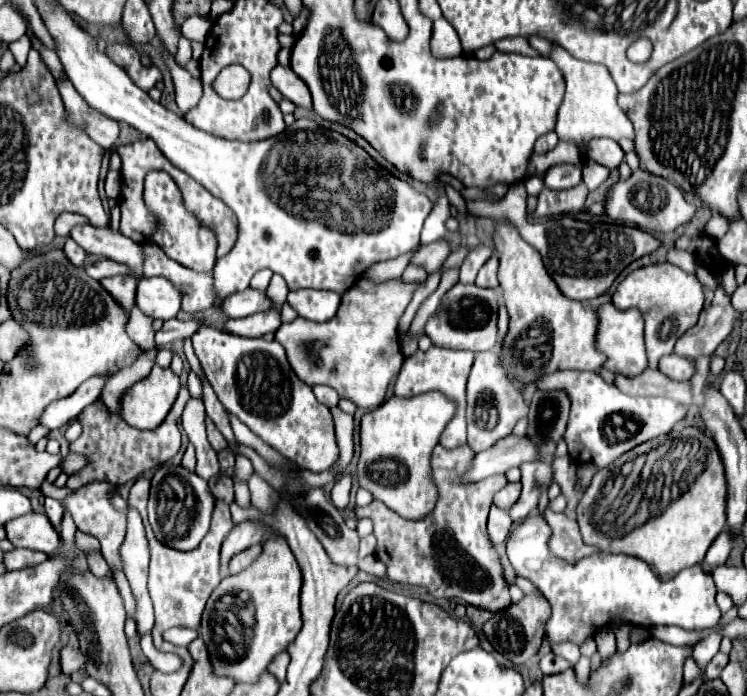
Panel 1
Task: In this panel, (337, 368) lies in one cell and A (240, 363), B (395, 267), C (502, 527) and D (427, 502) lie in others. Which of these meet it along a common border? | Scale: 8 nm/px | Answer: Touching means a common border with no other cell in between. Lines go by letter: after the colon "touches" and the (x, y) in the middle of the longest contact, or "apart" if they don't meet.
A: touches (291, 366)
B: touches (380, 282)
C: apart
D: touches (378, 406)

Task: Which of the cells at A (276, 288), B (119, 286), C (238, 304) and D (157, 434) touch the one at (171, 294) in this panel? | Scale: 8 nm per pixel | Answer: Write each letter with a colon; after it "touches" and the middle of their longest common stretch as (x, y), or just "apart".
A: apart
B: touches (135, 292)
C: apart
D: apart

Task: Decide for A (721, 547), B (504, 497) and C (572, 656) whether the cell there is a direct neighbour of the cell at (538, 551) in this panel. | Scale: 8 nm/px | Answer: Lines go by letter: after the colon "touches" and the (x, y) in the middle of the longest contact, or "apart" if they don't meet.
A: touches (704, 568)
B: apart
C: touches (566, 641)

